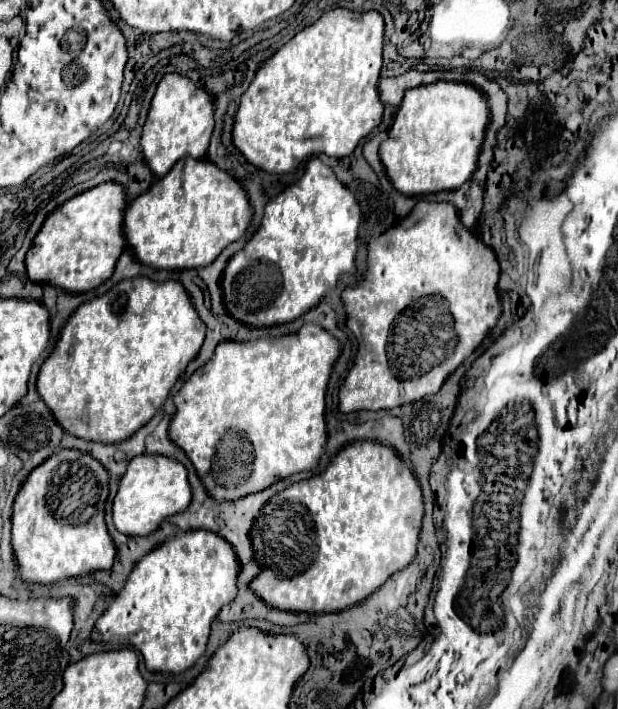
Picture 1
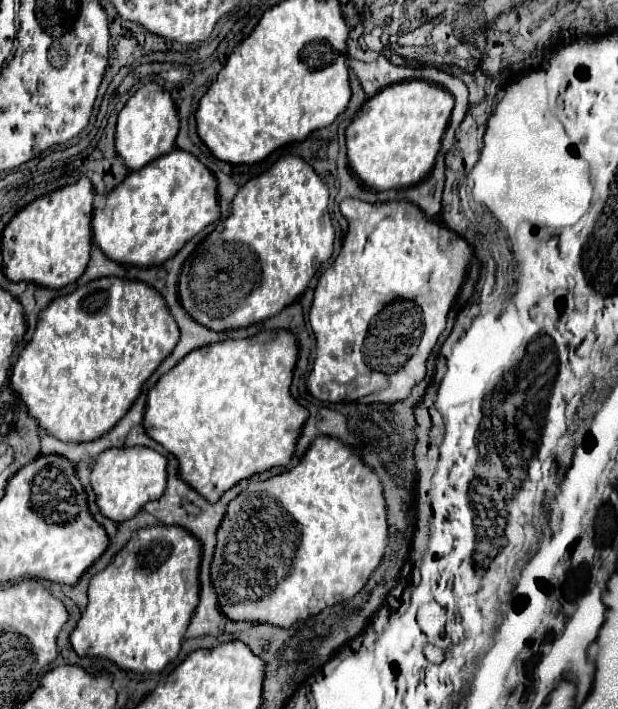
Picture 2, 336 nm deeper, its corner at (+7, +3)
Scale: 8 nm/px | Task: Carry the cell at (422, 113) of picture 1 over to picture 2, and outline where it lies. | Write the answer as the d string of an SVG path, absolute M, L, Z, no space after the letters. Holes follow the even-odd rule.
M402 81L370 97L346 127L346 155L354 175L374 191L402 189L424 179L440 149L454 97L426 81Z

